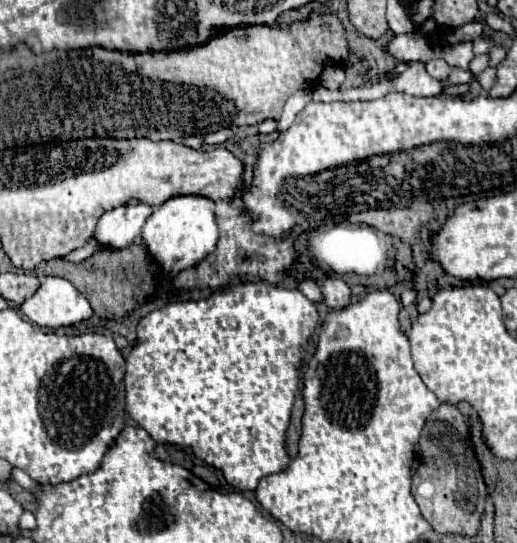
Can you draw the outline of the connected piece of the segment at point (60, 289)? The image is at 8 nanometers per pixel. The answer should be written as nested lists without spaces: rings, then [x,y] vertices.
[[[58,276],[42,278],[36,294],[20,304],[20,312],[34,324],[48,328],[72,326],[92,316],[90,302],[74,288],[72,282]]]

